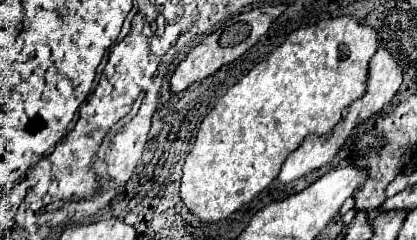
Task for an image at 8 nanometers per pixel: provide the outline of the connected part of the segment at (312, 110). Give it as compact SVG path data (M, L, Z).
M353 16L321 20L319 24L291 32L279 48L275 48L263 62L259 62L259 66L243 76L243 80L229 88L201 122L195 148L189 152L183 166L181 200L185 206L201 222L215 224L249 204L277 178L283 162L303 144L309 134L329 134L341 120L343 110L365 94L365 74L375 50L377 32L359 24Z

